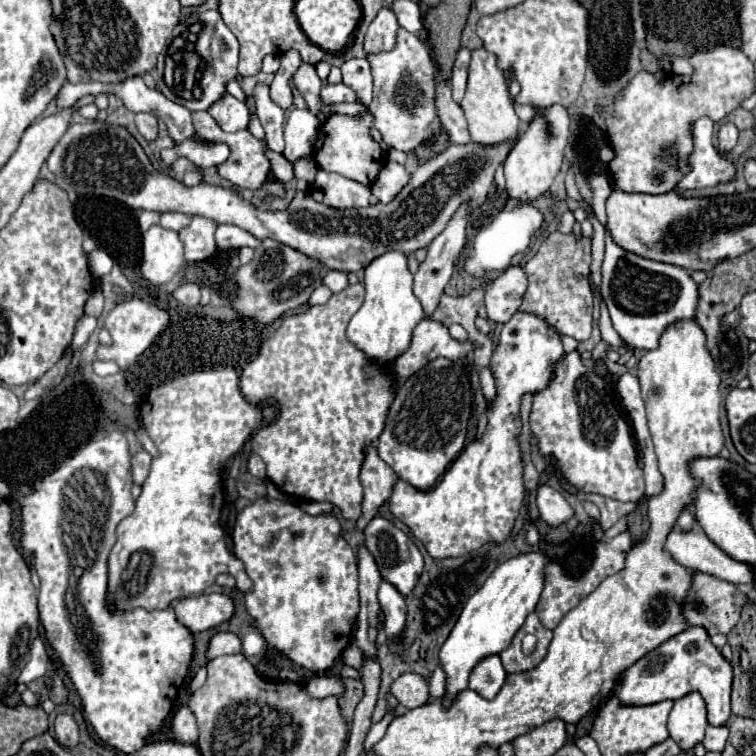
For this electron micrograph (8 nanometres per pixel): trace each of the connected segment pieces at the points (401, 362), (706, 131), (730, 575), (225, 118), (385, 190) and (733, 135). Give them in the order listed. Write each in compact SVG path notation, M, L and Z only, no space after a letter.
M426 318L414 328L414 336L408 352L396 358L396 364L394 364L396 382L406 380L414 372L418 372L424 364L428 364L438 356L458 362L468 358L476 348L478 348L476 342L472 340L458 342L448 334L448 328L444 324Z
M694 128L694 154L690 158L692 172L678 184L682 190L716 186L734 178L734 164L724 160L712 144L712 128Z
M672 528L664 542L664 550L670 552L678 564L690 570L706 572L732 584L754 582L752 568L732 560L730 556L724 556L724 552L720 552L720 548L716 548L716 544L712 544L700 528L692 528L688 532Z
M224 94L220 100L216 100L208 108L208 114L226 132L238 132L238 130L244 130L248 126L248 106L230 94Z
M386 162L380 168L376 182L372 184L372 194L382 204L388 204L408 184L408 180L410 180L410 174L404 170L402 164L398 164L398 162Z
M726 122L720 126L718 130L718 152L720 154L730 154L732 148L736 146L736 140L738 140L738 130L734 124Z

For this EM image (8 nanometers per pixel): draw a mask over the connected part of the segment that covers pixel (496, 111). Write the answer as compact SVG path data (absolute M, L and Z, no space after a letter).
M484 48L472 50L472 58L468 66L468 88L460 106L464 110L470 136L478 144L500 144L504 140L518 136L520 120L514 112L504 72L498 66L498 58Z

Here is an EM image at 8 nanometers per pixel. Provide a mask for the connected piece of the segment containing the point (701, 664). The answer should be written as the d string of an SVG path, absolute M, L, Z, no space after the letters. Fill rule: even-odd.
M686 628L684 632L676 634L672 640L664 642L660 648L648 652L638 662L634 662L622 674L616 698L622 706L646 706L646 704L656 704L656 702L662 702L662 700L676 700L676 698L696 690L696 692L702 694L702 698L706 702L708 722L712 726L726 726L728 718L730 718L730 686L732 686L732 666L720 654L720 650L714 648L714 644L710 642L708 632L704 632L704 628Z

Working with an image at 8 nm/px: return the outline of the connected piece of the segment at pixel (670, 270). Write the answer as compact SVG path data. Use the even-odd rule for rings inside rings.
M606 232L606 254L602 262L600 292L608 306L614 330L632 348L654 350L660 334L668 324L692 318L696 314L698 284L690 278L688 270L672 264L644 260L642 256L624 252L618 244L614 244L608 232Z

